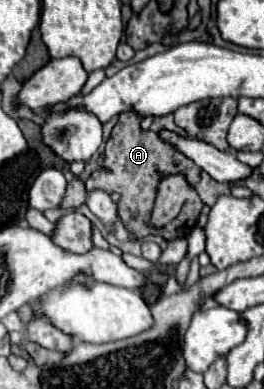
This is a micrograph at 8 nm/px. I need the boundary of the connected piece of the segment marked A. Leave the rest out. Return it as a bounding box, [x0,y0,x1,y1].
[86,112,202,240]

